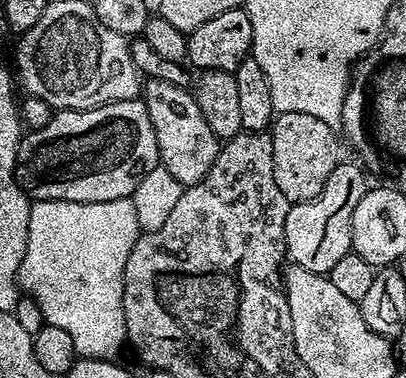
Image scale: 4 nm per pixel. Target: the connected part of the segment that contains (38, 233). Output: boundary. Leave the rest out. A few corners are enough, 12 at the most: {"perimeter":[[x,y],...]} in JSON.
{"perimeter":[[127,197],[33,201],[19,274],[82,358],[126,352]]}

